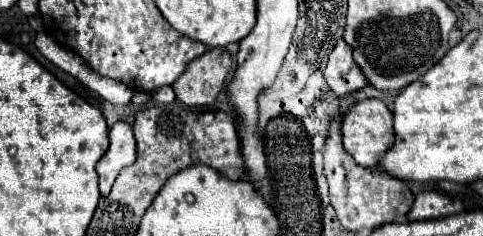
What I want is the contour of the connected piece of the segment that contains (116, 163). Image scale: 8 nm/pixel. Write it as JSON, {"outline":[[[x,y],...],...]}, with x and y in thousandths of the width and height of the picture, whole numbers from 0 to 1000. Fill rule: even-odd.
{"outline":[[[240,521],[228,547],[228,623],[215,648],[215,665],[199,691],[211,835],[228,818],[248,716],[273,699],[277,682],[282,682],[282,597],[277,597],[273,538],[265,521]]]}

